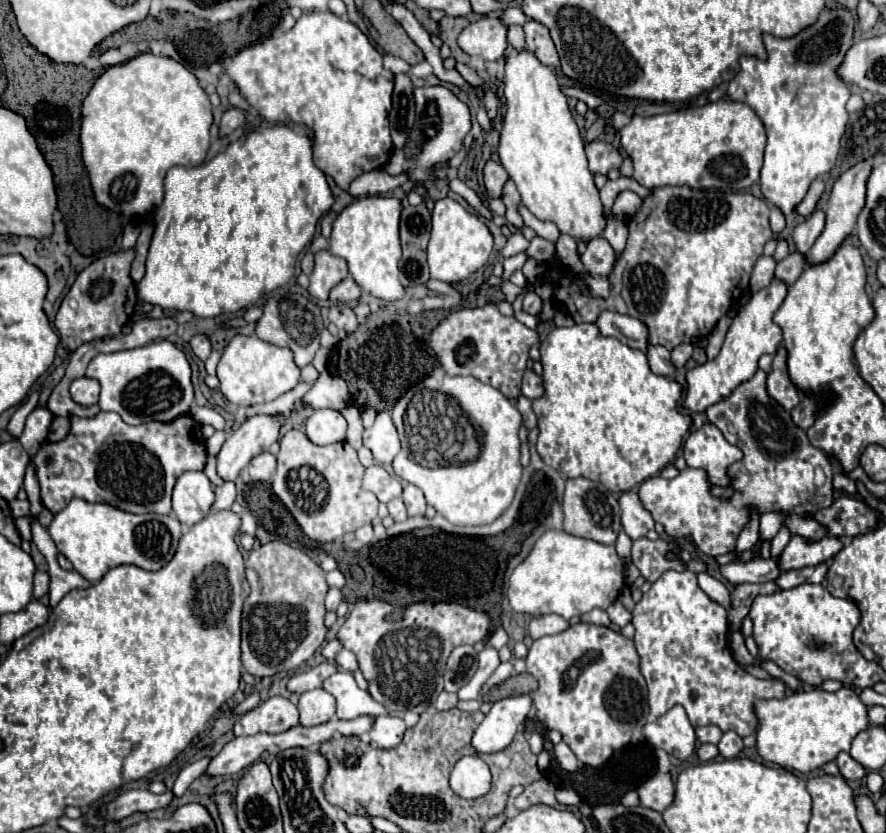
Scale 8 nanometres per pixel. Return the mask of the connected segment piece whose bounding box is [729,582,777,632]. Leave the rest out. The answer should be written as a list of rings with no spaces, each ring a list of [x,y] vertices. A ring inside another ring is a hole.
[[[775,582],[765,584],[739,584],[731,592],[731,606],[729,606],[729,626],[731,630],[741,632],[741,624],[749,614],[751,602],[759,594],[773,594],[777,590]]]

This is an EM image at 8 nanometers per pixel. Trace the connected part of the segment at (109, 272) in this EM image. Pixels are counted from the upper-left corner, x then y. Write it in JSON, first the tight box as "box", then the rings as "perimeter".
{"box":[53,250,137,352],"perimeter":[[[135,250],[115,252],[95,260],[77,276],[75,284],[63,298],[57,310],[57,316],[53,320],[63,348],[67,348],[69,352],[75,352],[85,342],[121,334],[123,326],[133,316],[135,304],[137,304],[135,284],[129,276],[133,258],[135,258]]]}

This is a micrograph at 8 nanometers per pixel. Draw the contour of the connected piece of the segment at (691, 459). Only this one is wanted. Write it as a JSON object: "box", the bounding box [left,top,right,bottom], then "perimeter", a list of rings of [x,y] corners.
{"box":[683,422,743,486],"perimeter":[[[711,422],[703,424],[699,430],[687,436],[683,444],[683,456],[687,460],[687,466],[703,468],[709,480],[717,486],[729,484],[727,466],[743,458],[741,450],[729,444],[723,438],[721,430]]]}

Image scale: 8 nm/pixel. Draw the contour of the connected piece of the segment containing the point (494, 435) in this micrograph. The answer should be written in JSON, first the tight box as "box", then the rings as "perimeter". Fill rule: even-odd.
{"box":[391,368,523,537],"perimeter":[[[437,368],[433,370],[429,376],[423,379],[423,382],[419,382],[417,386],[413,386],[401,400],[397,400],[397,404],[393,406],[393,410],[391,410],[391,416],[393,416],[393,422],[395,422],[395,428],[397,428],[397,432],[399,432],[399,438],[401,438],[401,452],[399,452],[399,456],[393,460],[393,470],[395,470],[395,474],[399,476],[399,478],[403,478],[405,482],[409,482],[409,484],[415,484],[417,488],[421,488],[423,490],[423,494],[425,494],[425,500],[427,502],[427,509],[425,512],[426,518],[435,518],[437,516],[437,512],[439,512],[439,516],[445,516],[447,518],[447,522],[451,524],[451,528],[453,528],[453,532],[448,532],[451,534],[456,534],[460,536],[472,536],[472,537],[488,537],[488,536],[473,536],[473,528],[475,526],[489,526],[495,518],[499,518],[499,516],[503,516],[509,508],[511,508],[511,504],[515,502],[515,494],[517,494],[517,490],[519,490],[519,486],[521,486],[521,480],[523,480],[523,468],[521,468],[520,456],[521,456],[521,440],[519,440],[519,426],[521,426],[521,414],[519,414],[519,410],[499,392],[499,390],[495,390],[495,388],[491,388],[489,384],[483,384],[483,382],[479,382],[477,378],[471,378],[471,376],[467,376],[467,378],[463,378],[463,376],[448,376]]]}

